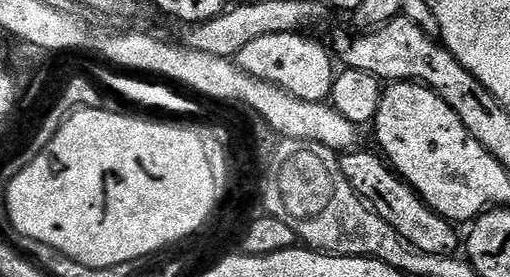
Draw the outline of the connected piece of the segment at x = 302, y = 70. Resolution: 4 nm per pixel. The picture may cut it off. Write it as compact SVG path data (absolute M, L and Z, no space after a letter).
M287 32L286 34L266 34L266 38L258 38L255 42L250 42L250 46L246 46L246 50L242 50L240 53L234 57L235 63L240 65L240 69L244 72L248 72L254 78L258 78L259 80L265 80L266 82L270 82L271 84L276 84L279 88L284 88L290 94L294 94L298 98L302 98L306 102L324 102L329 99L332 95L332 81L334 79L334 71L332 72L332 60L334 64L334 56L331 51L328 52L323 48L322 45L319 44L316 40L307 40L307 35L301 34L300 32Z

